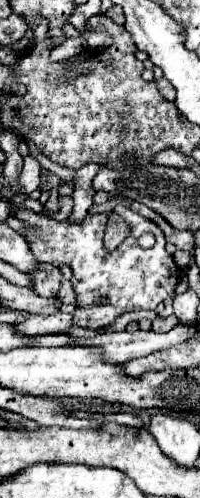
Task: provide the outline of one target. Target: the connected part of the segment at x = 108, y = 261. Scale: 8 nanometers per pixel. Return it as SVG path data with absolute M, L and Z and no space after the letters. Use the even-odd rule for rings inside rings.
M116 206L114 208L116 214L120 214L122 218L126 218L126 224L130 228L126 240L114 250L114 252L106 252L104 244L102 244L102 232L108 220L108 214L94 214L94 216L86 216L80 224L70 224L70 222L58 222L54 218L36 214L28 208L20 208L16 212L16 218L20 218L22 222L30 224L36 228L36 232L28 238L30 242L30 250L34 254L34 258L38 262L44 264L68 264L72 268L72 286L74 290L80 294L78 298L78 308L72 316L74 316L74 324L76 326L86 326L86 328L104 328L108 324L114 322L116 316L124 314L126 310L154 310L162 300L170 298L174 294L176 284L180 282L180 274L182 270L174 264L172 256L164 250L164 236L162 230L148 218L132 212L128 206ZM144 232L150 232L156 236L156 244L150 250L142 250L136 240L138 236L142 236ZM100 296L106 296L106 304L98 304Z

